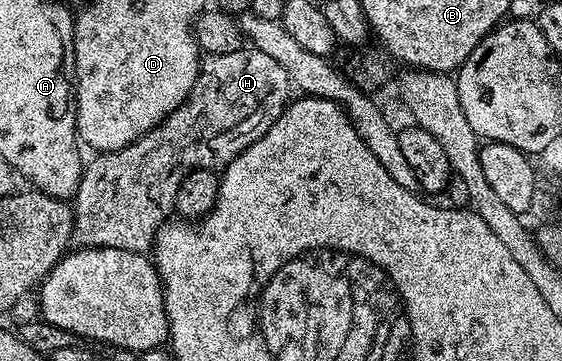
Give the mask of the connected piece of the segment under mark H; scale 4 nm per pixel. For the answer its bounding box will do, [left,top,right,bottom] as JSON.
[73,47,292,254]

